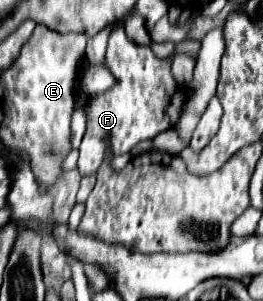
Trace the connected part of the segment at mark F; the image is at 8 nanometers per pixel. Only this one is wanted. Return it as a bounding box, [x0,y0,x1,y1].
[76,26,188,176]

